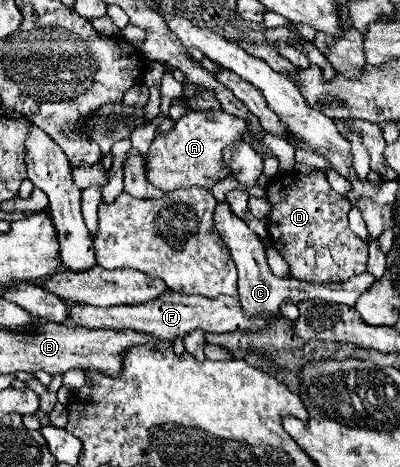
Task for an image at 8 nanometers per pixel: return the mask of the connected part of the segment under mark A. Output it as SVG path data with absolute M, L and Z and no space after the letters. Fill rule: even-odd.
M192 111L176 121L174 131L164 137L156 137L150 153L146 155L148 181L164 193L180 187L212 187L216 181L228 177L232 171L224 161L224 149L236 147L244 139L246 121L228 113Z

